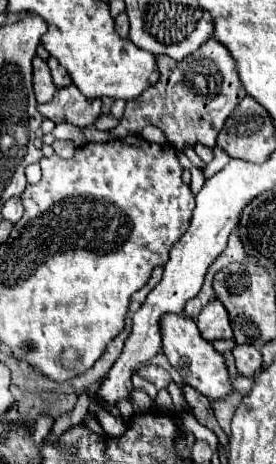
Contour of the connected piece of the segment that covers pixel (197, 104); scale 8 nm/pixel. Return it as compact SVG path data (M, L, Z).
M210 38L202 44L200 50L188 56L188 60L174 62L170 56L156 56L156 64L160 70L158 82L140 96L126 102L124 116L112 130L112 138L136 136L144 126L152 124L166 134L166 140L178 152L184 152L186 146L194 146L196 142L214 148L226 118L246 96L246 90L236 72L236 62L232 62L228 48Z

